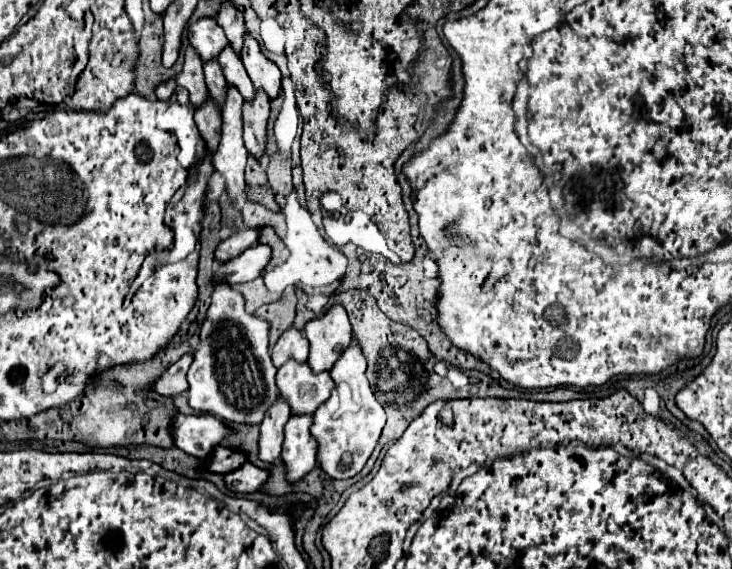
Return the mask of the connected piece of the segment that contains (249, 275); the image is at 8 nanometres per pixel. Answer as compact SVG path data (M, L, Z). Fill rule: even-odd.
M257 244L255 248L245 250L237 258L231 258L215 272L215 280L225 280L229 284L251 282L267 268L271 262L271 248L265 244Z

